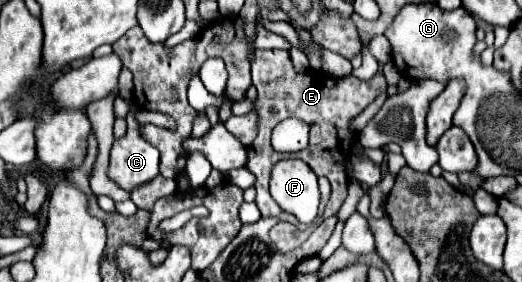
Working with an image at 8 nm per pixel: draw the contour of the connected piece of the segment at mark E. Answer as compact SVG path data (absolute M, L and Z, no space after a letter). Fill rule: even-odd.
M256 50L254 60L252 60L252 82L258 90L258 100L254 110L258 112L260 118L260 130L252 146L248 146L248 162L246 168L256 176L256 204L266 216L266 186L270 178L270 170L278 160L284 158L300 158L304 160L316 176L326 176L332 186L330 202L324 210L324 218L334 216L342 202L346 200L346 190L348 190L348 174L344 172L346 158L350 156L352 144L354 144L354 132L348 130L348 124L352 118L356 118L368 104L376 100L380 92L386 90L386 78L382 72L378 72L372 80L364 82L354 76L338 78L336 82L326 78L324 74L314 76L312 72L306 74L296 74L290 54L286 50ZM286 118L298 118L306 124L310 124L310 144L300 150L300 152L276 152L270 146L270 134L274 126Z

